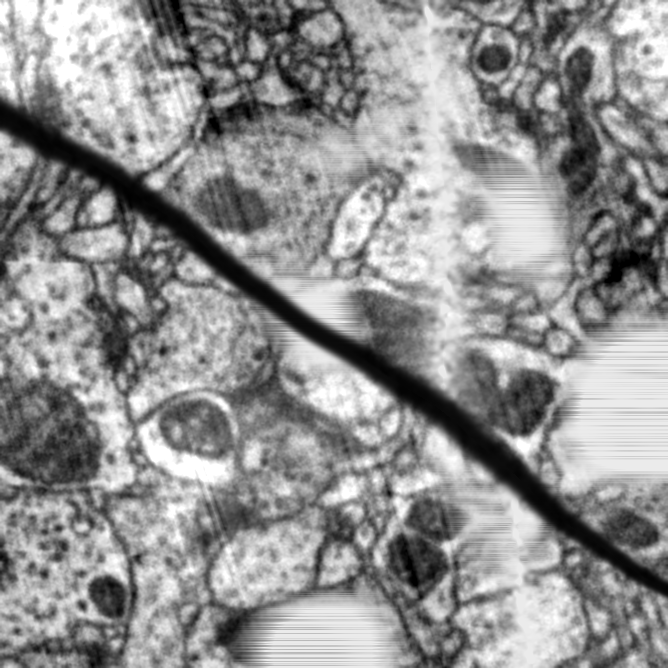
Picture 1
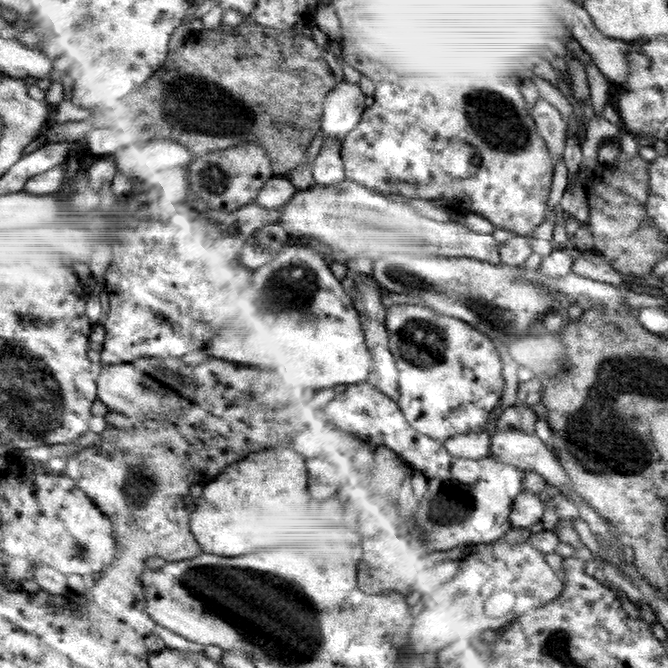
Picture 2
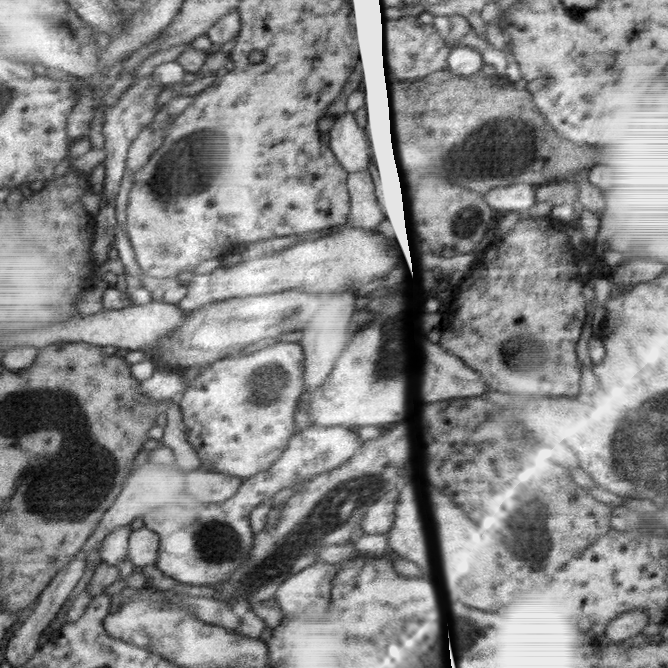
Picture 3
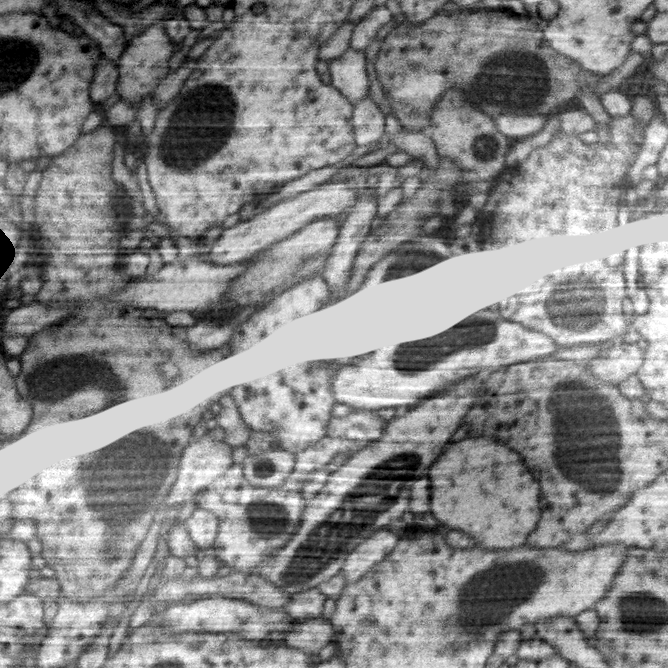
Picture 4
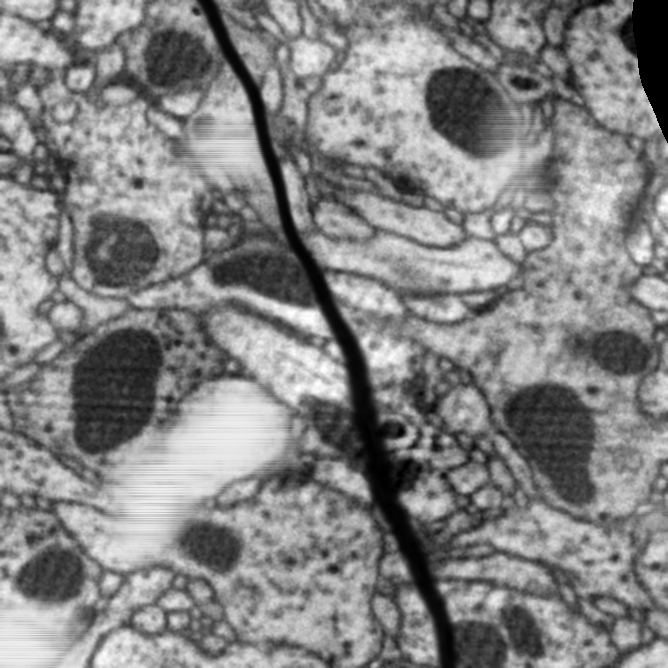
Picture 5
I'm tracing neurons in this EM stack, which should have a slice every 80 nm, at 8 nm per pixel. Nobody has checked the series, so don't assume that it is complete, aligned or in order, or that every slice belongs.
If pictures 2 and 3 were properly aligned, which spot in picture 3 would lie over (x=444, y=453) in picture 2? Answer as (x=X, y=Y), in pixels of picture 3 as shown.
(x=233, y=494)

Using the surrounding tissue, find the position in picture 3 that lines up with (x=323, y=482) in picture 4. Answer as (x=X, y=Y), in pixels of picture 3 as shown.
(x=273, y=505)

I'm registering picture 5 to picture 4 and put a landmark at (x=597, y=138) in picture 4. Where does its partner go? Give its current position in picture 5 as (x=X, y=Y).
(x=95, y=114)

